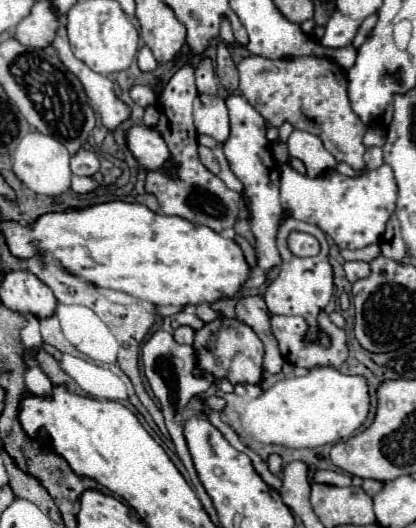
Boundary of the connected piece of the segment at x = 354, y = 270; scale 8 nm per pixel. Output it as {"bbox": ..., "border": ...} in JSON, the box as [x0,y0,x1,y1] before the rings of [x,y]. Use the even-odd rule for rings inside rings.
{"bbox":[343,262,371,282],"border":[[[345,262],[343,268],[345,268],[345,274],[347,274],[349,282],[355,282],[359,278],[367,278],[369,272],[371,272],[367,262]]]}

